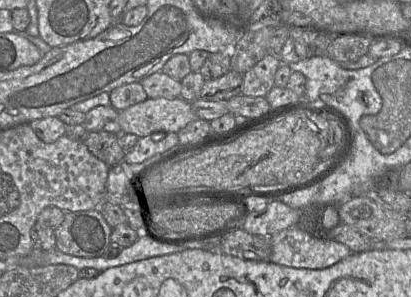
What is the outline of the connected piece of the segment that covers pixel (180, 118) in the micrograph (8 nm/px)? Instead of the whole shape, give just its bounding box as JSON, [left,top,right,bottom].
[119,97,196,138]

